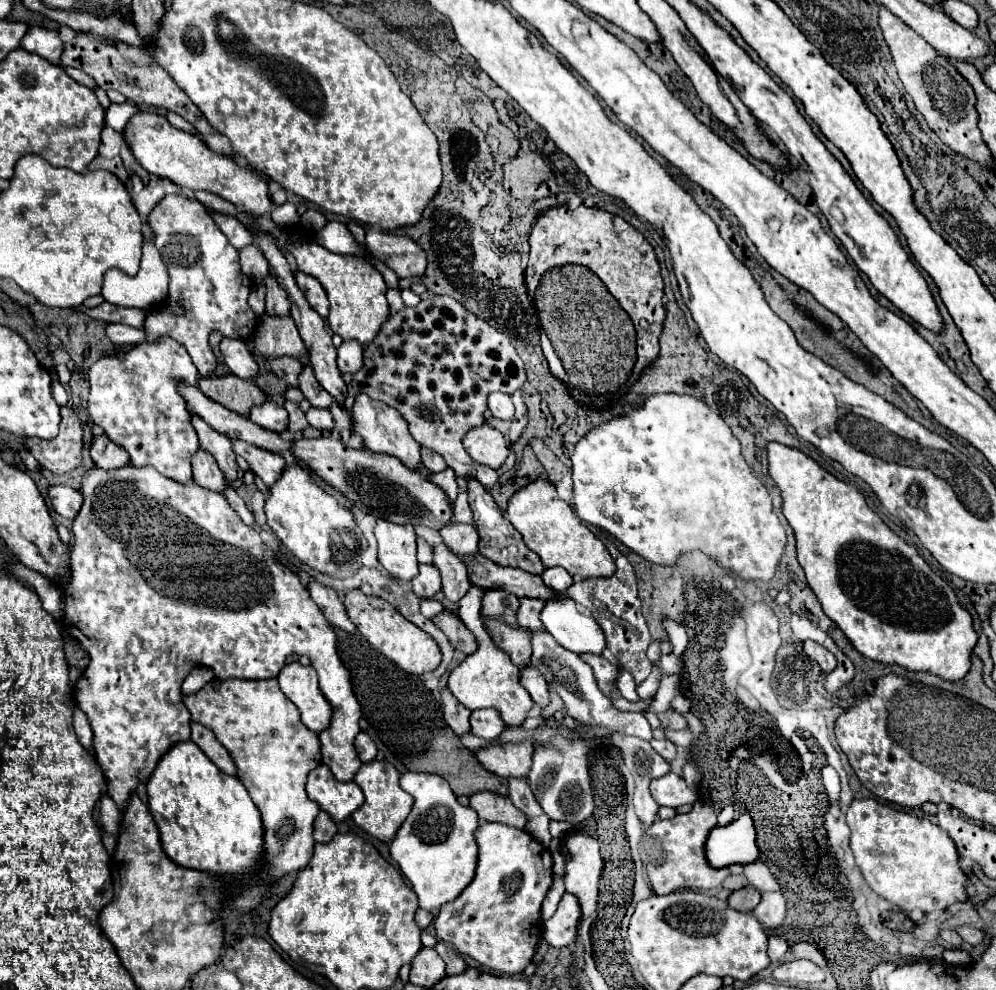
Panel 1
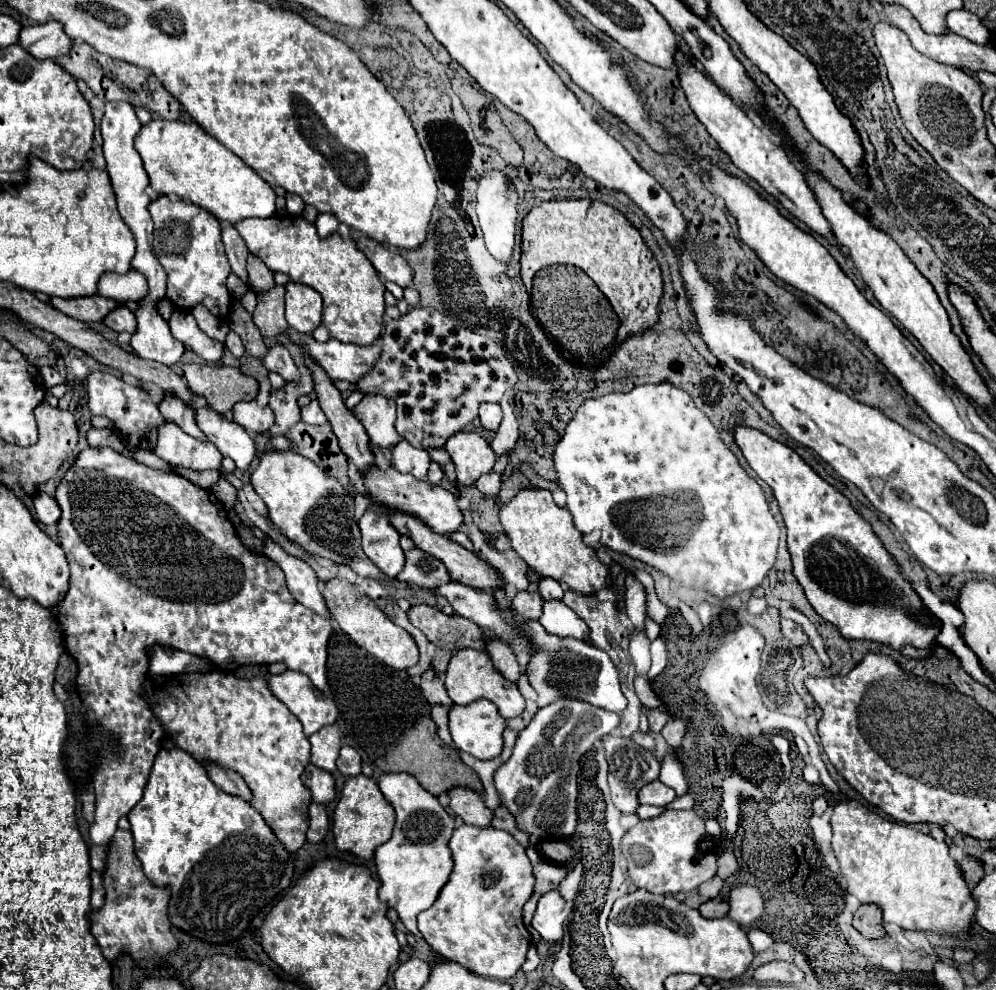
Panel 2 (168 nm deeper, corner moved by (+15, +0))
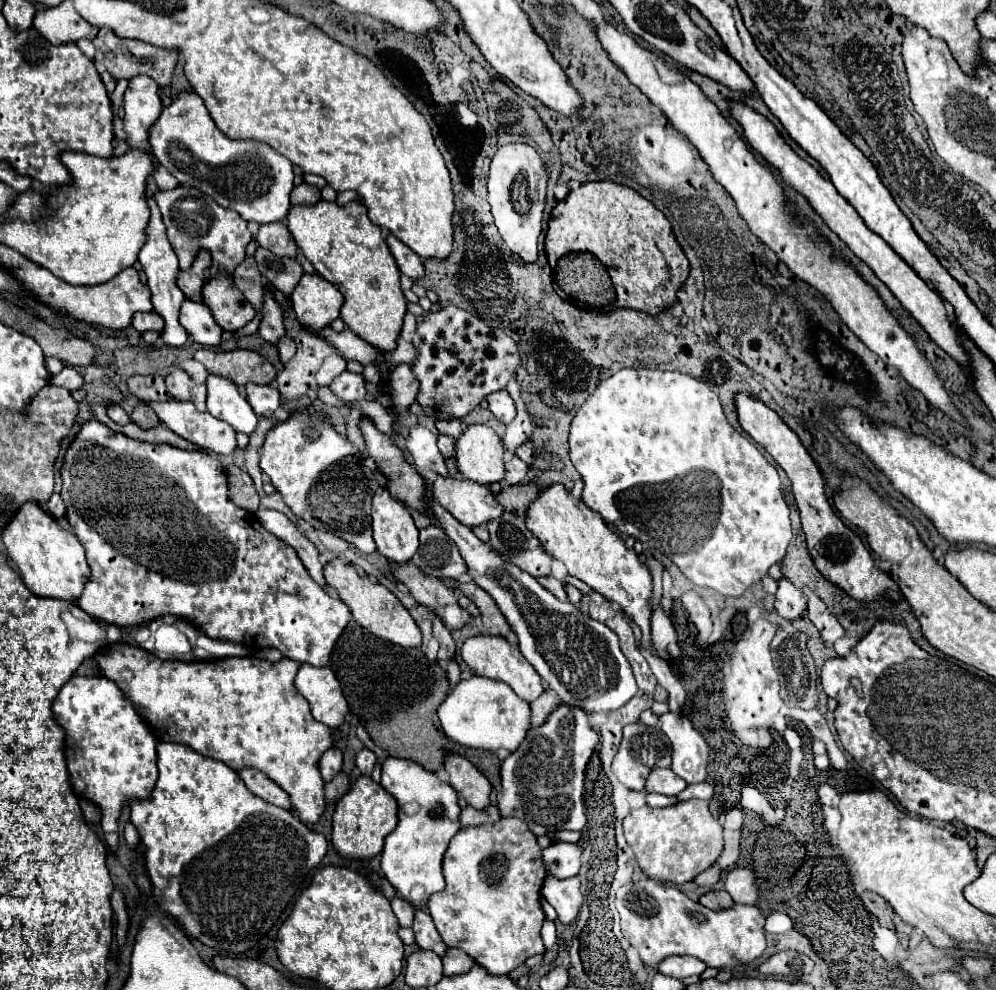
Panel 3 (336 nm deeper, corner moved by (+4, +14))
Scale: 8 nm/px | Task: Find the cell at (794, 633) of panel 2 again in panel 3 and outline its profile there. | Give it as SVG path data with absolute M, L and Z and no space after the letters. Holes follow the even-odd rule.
M787 578L779 580L779 590L775 598L777 598L775 600L777 612L787 620L795 620L807 610L807 596L803 594L801 588L791 584Z

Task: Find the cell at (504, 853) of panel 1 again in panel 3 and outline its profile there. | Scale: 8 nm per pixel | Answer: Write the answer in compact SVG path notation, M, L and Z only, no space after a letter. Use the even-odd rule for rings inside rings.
M501 818L495 824L481 824L461 828L443 858L445 890L433 894L427 902L427 910L447 946L465 950L477 964L491 974L509 974L517 966L525 964L529 956L541 954L541 926L545 914L539 904L539 892L545 878L545 866L541 862L541 848L537 846L535 834L519 818Z

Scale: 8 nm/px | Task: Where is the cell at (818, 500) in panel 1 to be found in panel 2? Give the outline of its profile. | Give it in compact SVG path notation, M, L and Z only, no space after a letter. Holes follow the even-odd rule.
M736 426L734 442L748 460L750 468L774 490L774 496L780 504L780 512L788 528L788 550L794 564L794 576L802 584L806 598L814 606L814 610L824 620L832 622L842 632L842 636L850 640L864 638L864 640L886 642L892 648L896 648L900 654L910 658L930 656L930 648L936 644L934 636L940 632L942 622L934 618L926 608L922 608L918 594L900 574L894 558L884 550L882 542L872 532L870 524L866 524L866 520L850 506L848 498L842 496L836 488L832 488L828 482L824 482L792 448L772 440L770 436L766 436L756 428ZM912 612L928 614L932 618L930 624L920 624L912 620L910 618Z

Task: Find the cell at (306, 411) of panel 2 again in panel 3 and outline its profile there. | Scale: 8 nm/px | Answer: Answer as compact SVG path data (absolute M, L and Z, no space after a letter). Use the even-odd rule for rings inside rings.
M343 372L341 376L337 376L331 382L331 390L339 400L345 402L355 402L355 400L363 400L365 398L365 382L361 374L353 374L353 372Z

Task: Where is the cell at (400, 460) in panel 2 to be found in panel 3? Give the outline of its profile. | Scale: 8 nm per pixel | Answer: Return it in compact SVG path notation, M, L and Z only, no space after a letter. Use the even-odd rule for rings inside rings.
M413 426L407 434L407 452L411 454L411 462L419 472L425 474L447 474L447 466L443 456L437 450L437 436L427 428Z

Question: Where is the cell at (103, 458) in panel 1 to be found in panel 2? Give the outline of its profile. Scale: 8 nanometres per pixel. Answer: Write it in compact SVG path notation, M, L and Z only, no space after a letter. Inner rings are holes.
M92 428L88 432L88 444L92 448L112 446L112 450L116 450L116 452L126 452L126 444L120 438L120 432L114 428Z

